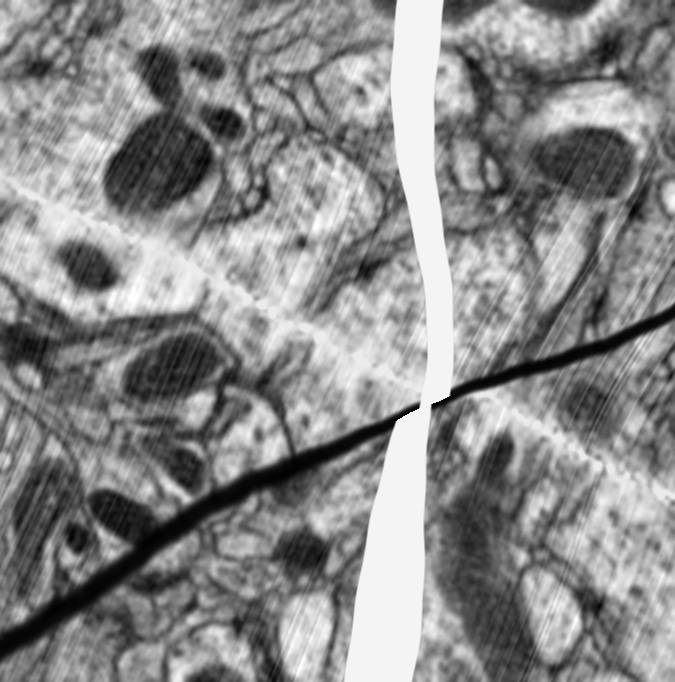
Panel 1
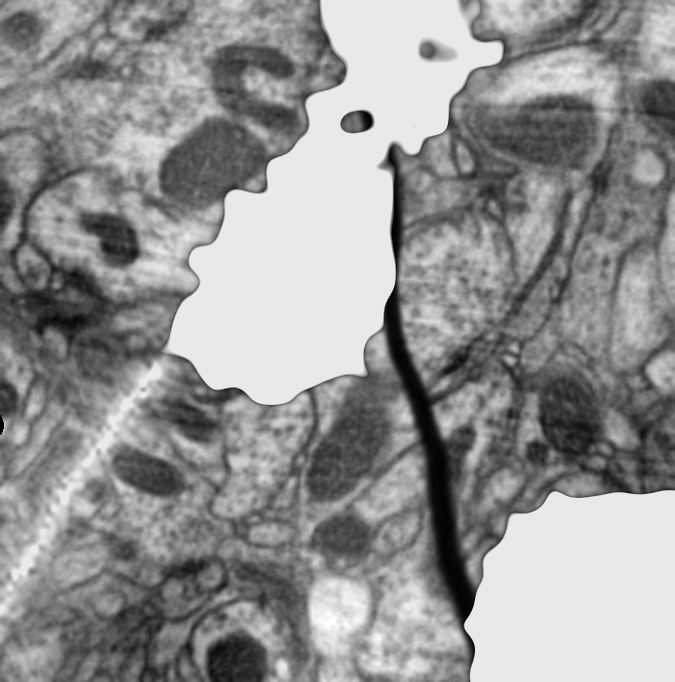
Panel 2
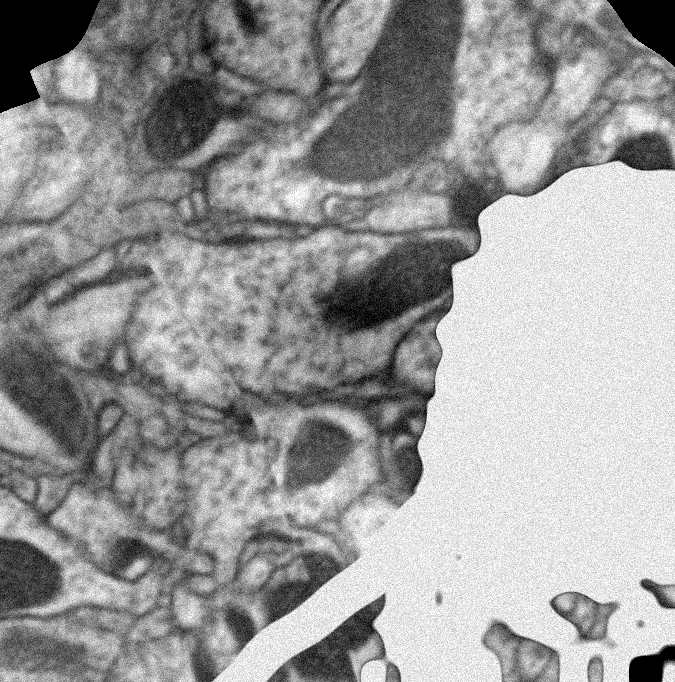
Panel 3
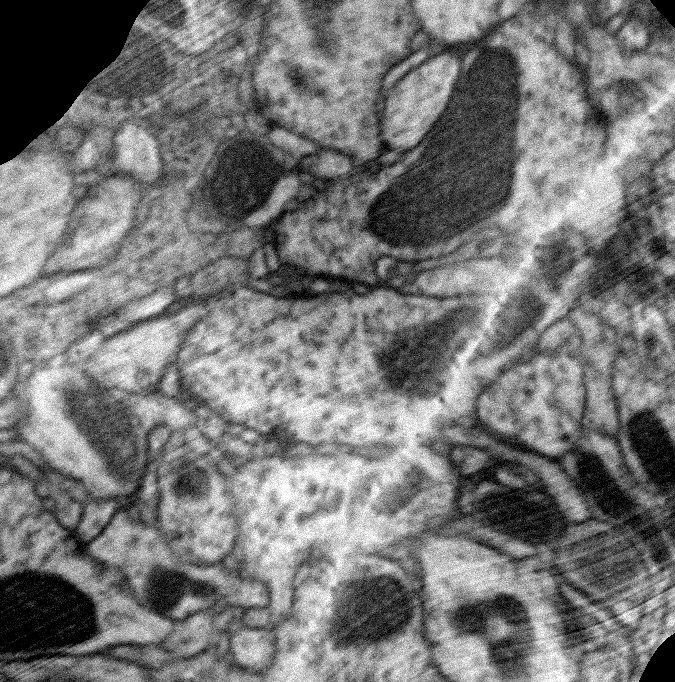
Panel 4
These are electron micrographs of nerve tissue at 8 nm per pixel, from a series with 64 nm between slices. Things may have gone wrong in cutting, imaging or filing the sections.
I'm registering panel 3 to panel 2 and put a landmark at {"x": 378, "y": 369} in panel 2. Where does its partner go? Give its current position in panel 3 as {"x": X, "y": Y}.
{"x": 346, "y": 319}

